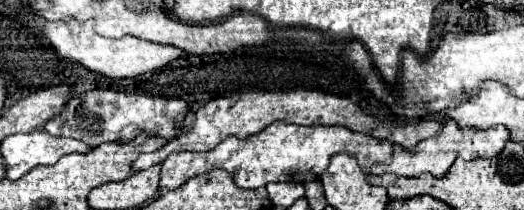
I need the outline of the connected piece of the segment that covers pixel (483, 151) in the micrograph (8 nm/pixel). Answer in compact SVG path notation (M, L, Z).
M446 121L440 135L434 135L430 139L424 139L420 141L414 149L394 149L392 153L392 159L390 163L378 163L370 169L372 175L384 175L384 173L394 173L398 177L420 177L424 173L430 173L434 177L444 177L448 173L448 169L452 167L452 163L456 161L456 157L462 157L466 161L472 161L472 159L480 159L480 157L496 157L506 141L508 141L508 129L498 125L498 127L492 127L492 129L486 129L486 131L478 131L478 129L460 129L456 125L456 121Z

